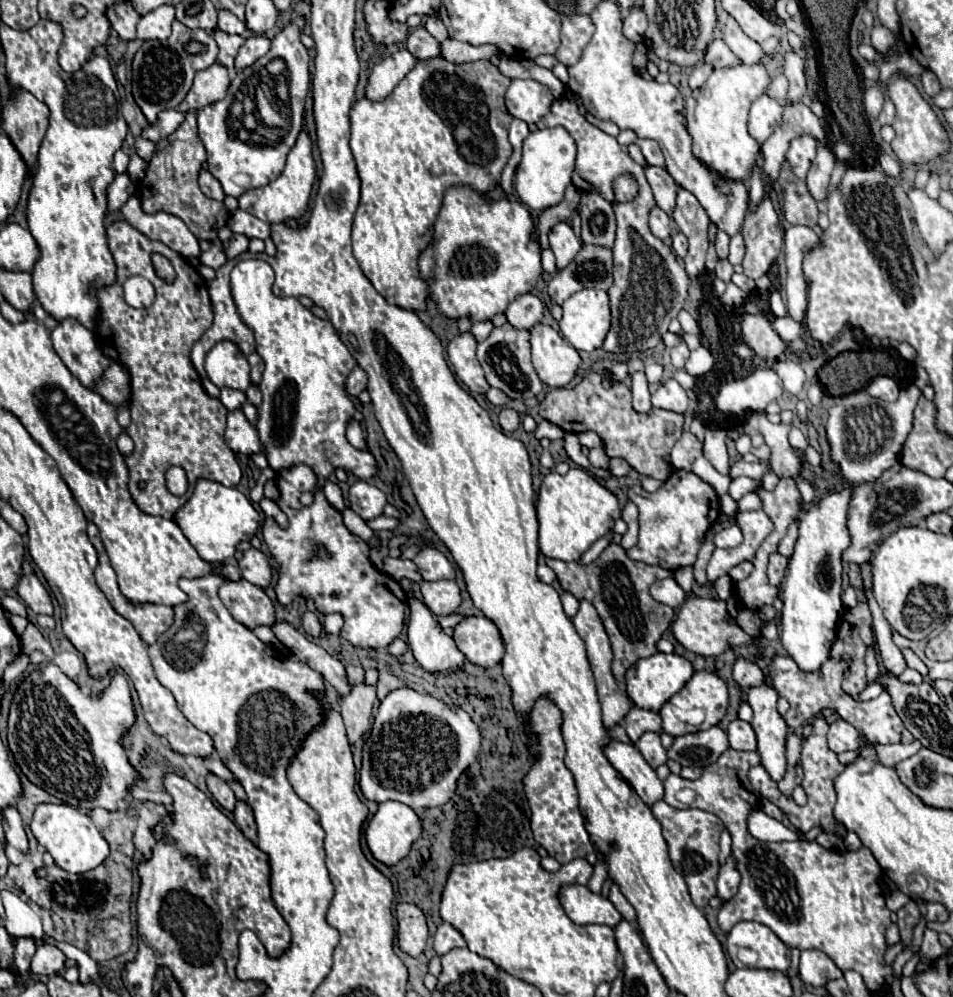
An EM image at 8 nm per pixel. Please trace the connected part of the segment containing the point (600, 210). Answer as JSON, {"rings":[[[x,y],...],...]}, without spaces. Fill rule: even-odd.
{"rings":[[[585,193],[581,197],[581,239],[585,245],[613,247],[615,241],[615,215],[613,205],[597,193]]]}

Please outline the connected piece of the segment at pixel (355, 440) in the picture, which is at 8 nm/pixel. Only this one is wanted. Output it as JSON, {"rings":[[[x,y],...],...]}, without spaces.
{"rings":[[[351,421],[349,423],[349,427],[347,427],[347,439],[349,439],[349,443],[353,445],[353,447],[357,447],[357,449],[367,449],[367,441],[365,441],[365,435],[363,435],[363,429],[361,429],[361,425],[357,423],[357,421]]]}

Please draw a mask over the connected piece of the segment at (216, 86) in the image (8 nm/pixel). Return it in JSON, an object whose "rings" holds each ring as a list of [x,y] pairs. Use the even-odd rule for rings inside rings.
{"rings":[[[213,63],[211,67],[197,71],[195,79],[193,79],[193,87],[189,89],[183,105],[179,105],[179,109],[201,109],[209,103],[215,103],[217,99],[223,99],[227,95],[229,89],[229,73],[221,63]]]}

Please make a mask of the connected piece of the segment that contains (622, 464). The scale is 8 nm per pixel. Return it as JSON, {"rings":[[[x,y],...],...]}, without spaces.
{"rings":[[[611,459],[611,465],[609,465],[609,471],[611,471],[611,475],[615,475],[615,477],[623,477],[623,475],[627,475],[629,473],[629,463],[625,461],[625,459]]]}

